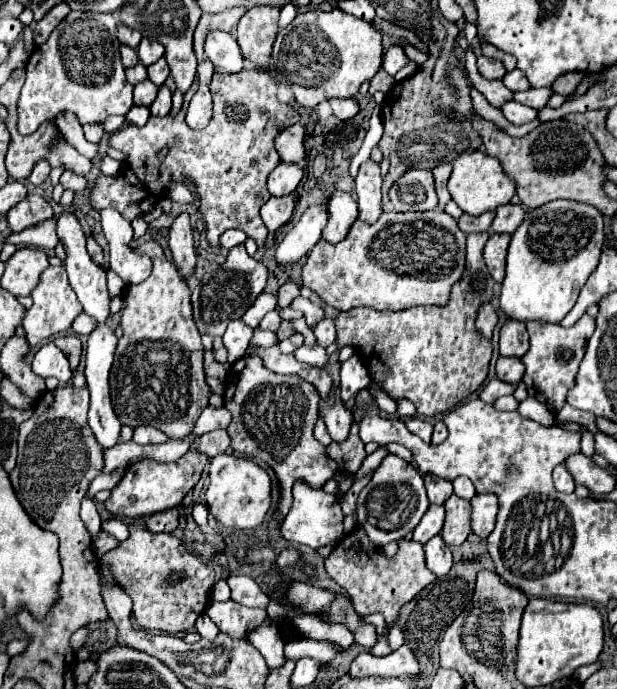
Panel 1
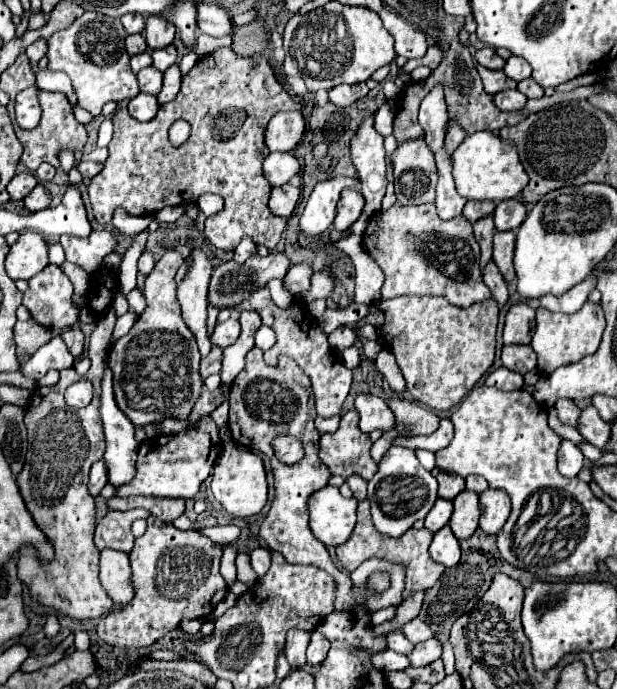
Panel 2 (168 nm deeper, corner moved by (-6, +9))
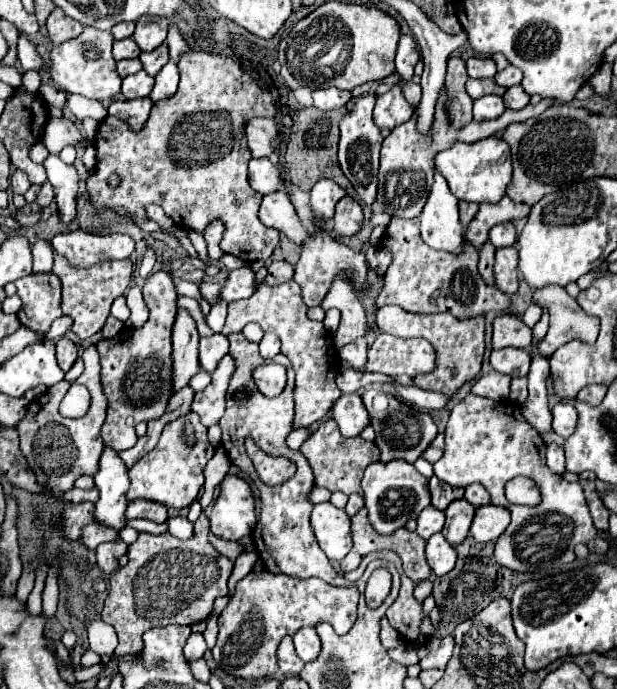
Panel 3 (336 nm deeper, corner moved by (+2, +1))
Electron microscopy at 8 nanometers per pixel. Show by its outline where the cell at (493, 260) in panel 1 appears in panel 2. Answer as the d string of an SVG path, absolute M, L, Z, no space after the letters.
M503 231L495 233L493 239L493 261L497 263L499 271L503 273L505 281L515 279L515 269L513 269L513 251L515 251L515 231Z

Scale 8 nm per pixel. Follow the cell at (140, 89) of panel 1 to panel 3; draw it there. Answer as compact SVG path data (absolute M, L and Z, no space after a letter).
M139 71L139 73L129 75L129 77L123 79L121 93L125 95L125 99L149 97L151 91L153 91L153 77L149 77L145 71Z

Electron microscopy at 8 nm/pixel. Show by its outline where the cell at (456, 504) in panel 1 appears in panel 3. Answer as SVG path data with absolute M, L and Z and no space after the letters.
M457 499L457 501L449 503L449 507L445 509L445 515L447 515L447 521L445 521L445 527L441 533L455 547L455 545L463 543L465 537L469 535L475 507L471 503L467 503L465 499Z

